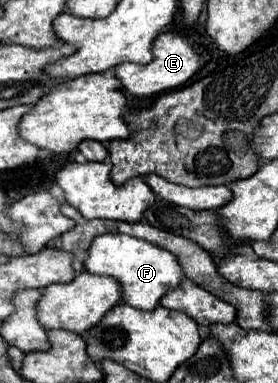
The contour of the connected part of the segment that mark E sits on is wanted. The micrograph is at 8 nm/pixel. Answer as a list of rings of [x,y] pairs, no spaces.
[[[161,32],[155,38],[153,60],[149,64],[135,64],[135,62],[123,62],[115,68],[115,76],[121,80],[125,90],[129,90],[135,96],[155,96],[161,92],[175,90],[183,86],[197,70],[199,70],[199,54],[193,50],[193,46],[175,32]]]

